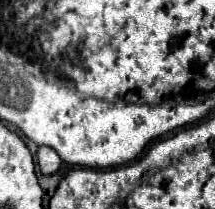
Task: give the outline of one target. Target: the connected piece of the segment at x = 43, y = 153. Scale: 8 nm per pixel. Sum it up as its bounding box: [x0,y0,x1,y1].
[37,147,61,175]

